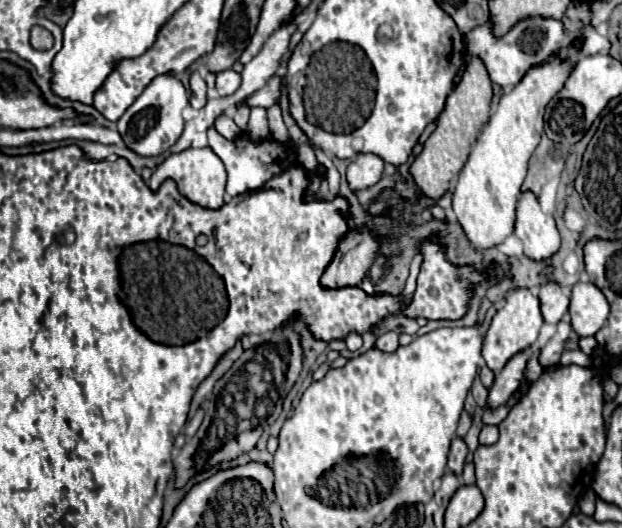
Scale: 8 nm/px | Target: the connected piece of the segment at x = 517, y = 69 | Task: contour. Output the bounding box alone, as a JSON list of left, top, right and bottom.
[465,16,567,86]

